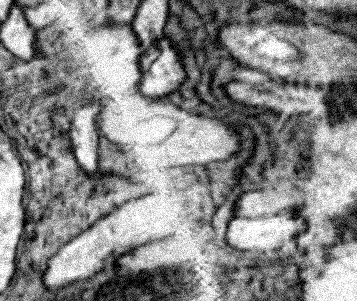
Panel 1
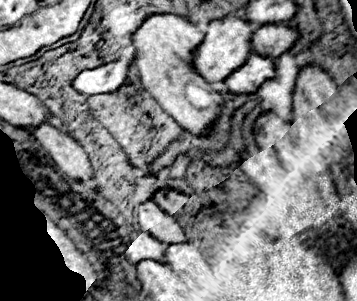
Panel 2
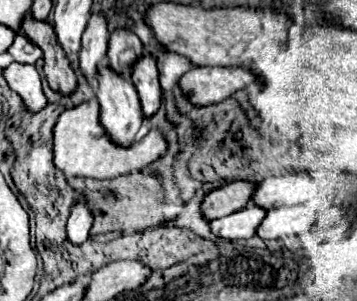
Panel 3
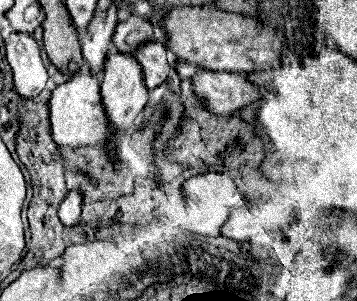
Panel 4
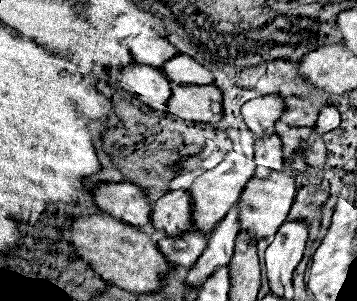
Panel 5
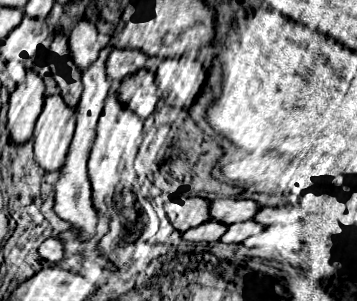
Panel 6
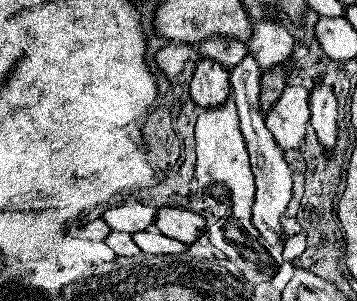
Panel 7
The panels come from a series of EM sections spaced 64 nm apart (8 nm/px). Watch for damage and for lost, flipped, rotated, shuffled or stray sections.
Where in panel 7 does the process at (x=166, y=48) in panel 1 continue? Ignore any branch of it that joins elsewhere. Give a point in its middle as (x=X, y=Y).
(x=210, y=84)

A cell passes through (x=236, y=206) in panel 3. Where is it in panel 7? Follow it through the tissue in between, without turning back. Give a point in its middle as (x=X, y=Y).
(x=182, y=225)

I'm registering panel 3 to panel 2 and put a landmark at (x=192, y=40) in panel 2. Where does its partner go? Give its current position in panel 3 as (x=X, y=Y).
(x=98, y=113)

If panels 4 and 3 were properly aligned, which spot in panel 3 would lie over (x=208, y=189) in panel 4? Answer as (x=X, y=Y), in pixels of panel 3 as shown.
(x=213, y=201)

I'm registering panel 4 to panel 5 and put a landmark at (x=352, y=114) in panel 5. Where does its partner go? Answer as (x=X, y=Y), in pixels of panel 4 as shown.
(x=43, y=233)

